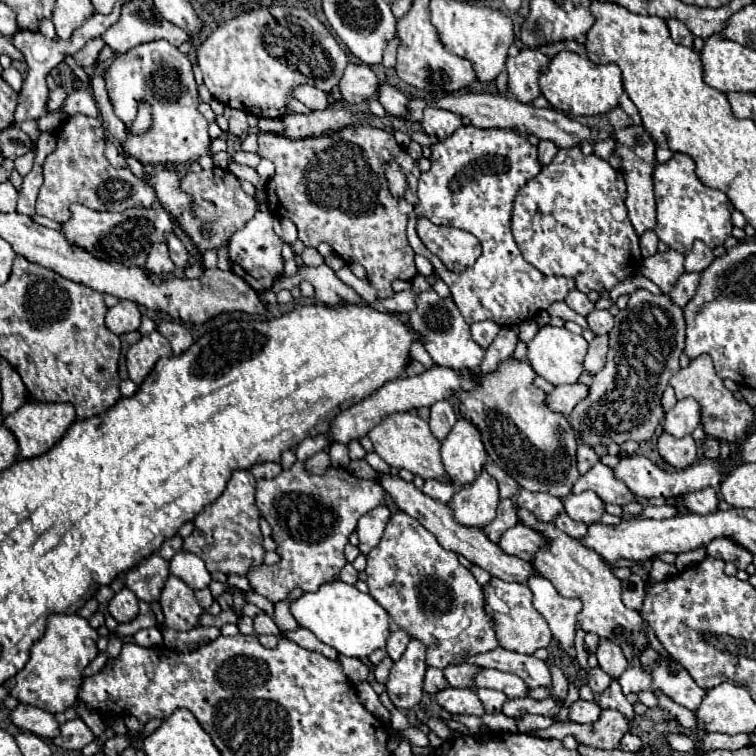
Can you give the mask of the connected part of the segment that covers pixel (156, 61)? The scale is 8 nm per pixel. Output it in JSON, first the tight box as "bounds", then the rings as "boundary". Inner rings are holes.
{"bounds":[104,41,210,167],"boundary":[[[168,41],[142,43],[122,55],[118,55],[112,65],[104,71],[106,91],[114,107],[114,115],[126,125],[124,153],[132,155],[140,163],[176,167],[178,163],[198,161],[202,155],[210,153],[208,121],[198,111],[198,89],[192,73],[192,63],[188,55],[180,53],[178,47]],[[140,103],[148,103],[152,109],[152,125],[144,133],[132,133],[132,121]]]}

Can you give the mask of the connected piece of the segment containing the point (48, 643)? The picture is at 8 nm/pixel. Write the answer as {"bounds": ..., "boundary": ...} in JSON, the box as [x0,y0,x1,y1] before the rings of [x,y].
{"bounds":[10,613,98,713],"boundary":[[[78,613],[52,615],[48,619],[44,637],[32,645],[28,663],[22,671],[14,675],[16,685],[10,685],[10,695],[16,697],[20,703],[40,707],[48,713],[60,713],[72,707],[78,697],[82,671],[98,655],[96,641],[98,631],[92,629],[90,623]]]}

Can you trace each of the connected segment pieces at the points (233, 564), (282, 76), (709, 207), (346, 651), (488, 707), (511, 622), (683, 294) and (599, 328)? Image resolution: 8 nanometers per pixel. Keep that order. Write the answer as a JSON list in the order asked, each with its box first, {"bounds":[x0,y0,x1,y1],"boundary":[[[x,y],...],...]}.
[{"bounds":[182,471,264,575],"boundary":[[[234,471],[226,491],[194,519],[194,531],[184,539],[182,551],[204,559],[208,571],[222,571],[226,575],[248,575],[250,569],[264,565],[264,547],[260,531],[260,511],[254,503],[256,479],[250,471]]]},{"bounds":[198,5,346,119],"boundary":[[[286,5],[236,15],[224,21],[198,49],[198,67],[214,99],[232,109],[270,119],[294,113],[288,109],[288,99],[298,85],[306,83],[330,93],[346,65],[346,53],[330,31],[306,9]]]},{"bounds":[654,153,732,255],"boundary":[[[674,153],[672,159],[654,169],[656,195],[656,233],[670,249],[686,255],[692,243],[700,239],[708,247],[718,247],[732,233],[728,197],[712,187],[706,187],[694,173],[694,161],[684,153]]]},{"bounds":[290,581,390,657],"boundary":[[[332,581],[324,583],[316,593],[304,593],[290,605],[296,621],[310,629],[322,643],[334,647],[348,657],[368,657],[374,649],[386,647],[390,635],[390,615],[368,593],[360,593],[354,585]]]},{"bounds":[476,689,506,713],"boundary":[[[476,689],[478,699],[484,703],[484,711],[486,713],[500,713],[502,705],[506,701],[506,695],[494,689]]]},{"bounds":[484,579,552,655],"boundary":[[[490,579],[490,583],[484,587],[484,595],[486,595],[486,611],[494,619],[496,637],[504,649],[532,655],[536,649],[548,647],[552,633],[548,629],[546,619],[534,609],[532,591],[528,589],[528,585],[516,581]]]},{"bounds":[670,273,700,307],"boundary":[[[684,273],[684,275],[678,279],[674,291],[670,293],[672,301],[674,301],[676,305],[684,307],[684,305],[694,297],[698,285],[700,285],[700,273]]]},{"bounds":[586,311,614,335],"boundary":[[[592,311],[586,319],[594,335],[606,335],[614,327],[614,317],[610,315],[610,311]]]}]

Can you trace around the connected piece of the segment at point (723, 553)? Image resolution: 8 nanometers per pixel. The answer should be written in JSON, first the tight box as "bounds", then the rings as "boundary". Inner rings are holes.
{"bounds":[706,539,752,569],"boundary":[[[720,539],[714,543],[706,545],[706,553],[710,557],[722,559],[722,561],[732,561],[738,569],[746,569],[752,563],[752,553],[744,551],[740,545],[736,545],[730,539]]]}

